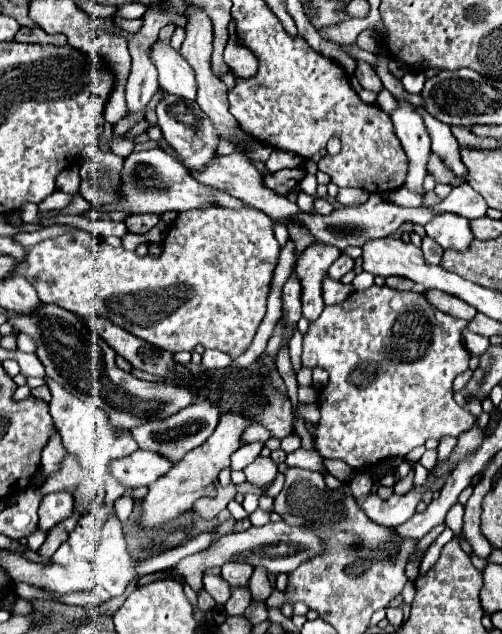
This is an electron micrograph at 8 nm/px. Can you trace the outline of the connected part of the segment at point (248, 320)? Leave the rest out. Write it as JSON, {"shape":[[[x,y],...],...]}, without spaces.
{"shape":[[[213,204],[207,208],[187,210],[169,226],[163,246],[165,250],[161,256],[139,258],[123,246],[113,248],[103,238],[97,238],[87,230],[79,230],[33,246],[27,254],[29,272],[25,272],[25,278],[33,284],[45,304],[57,304],[85,318],[121,318],[121,328],[159,350],[191,352],[197,344],[205,344],[205,348],[217,348],[233,360],[241,356],[265,316],[269,284],[281,252],[273,234],[273,220],[255,208],[229,210]]]}

